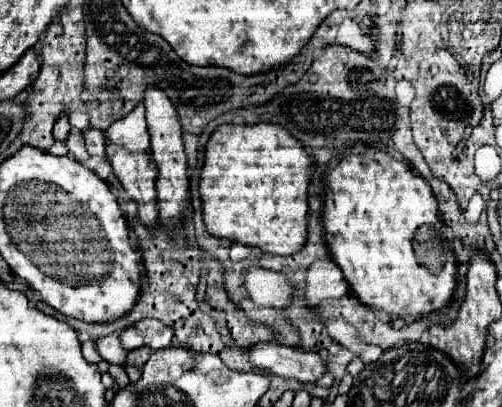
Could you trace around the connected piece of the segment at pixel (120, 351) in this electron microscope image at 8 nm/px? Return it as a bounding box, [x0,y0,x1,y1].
[97,336,127,366]

